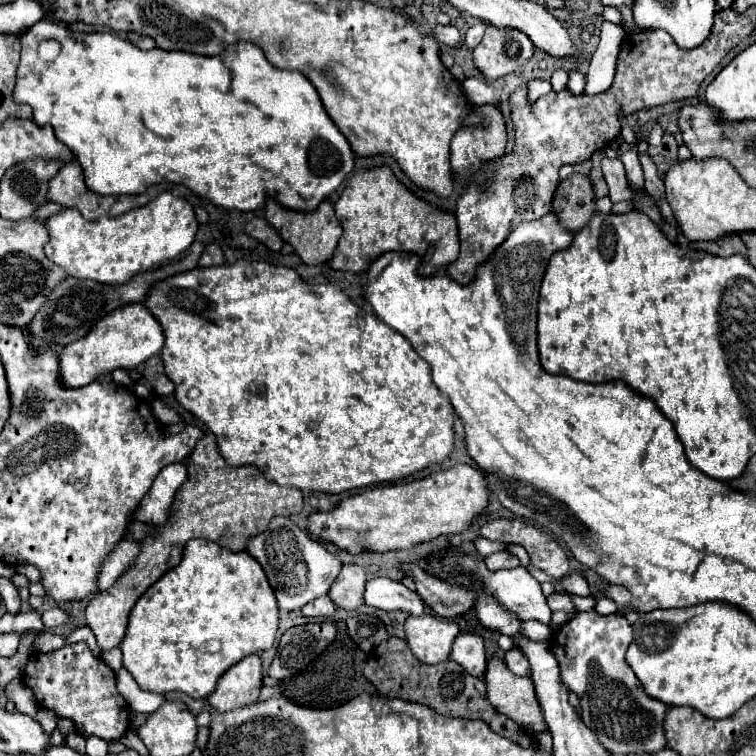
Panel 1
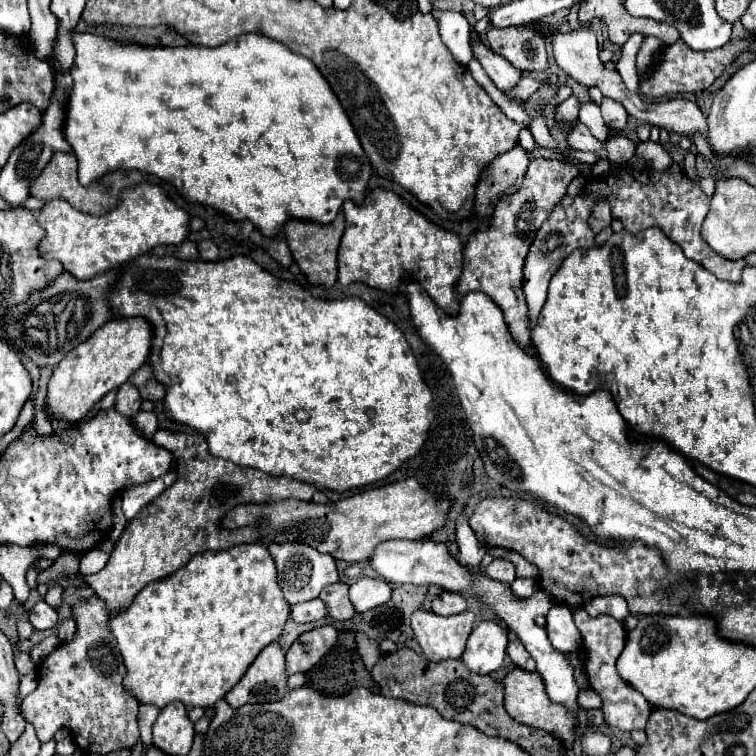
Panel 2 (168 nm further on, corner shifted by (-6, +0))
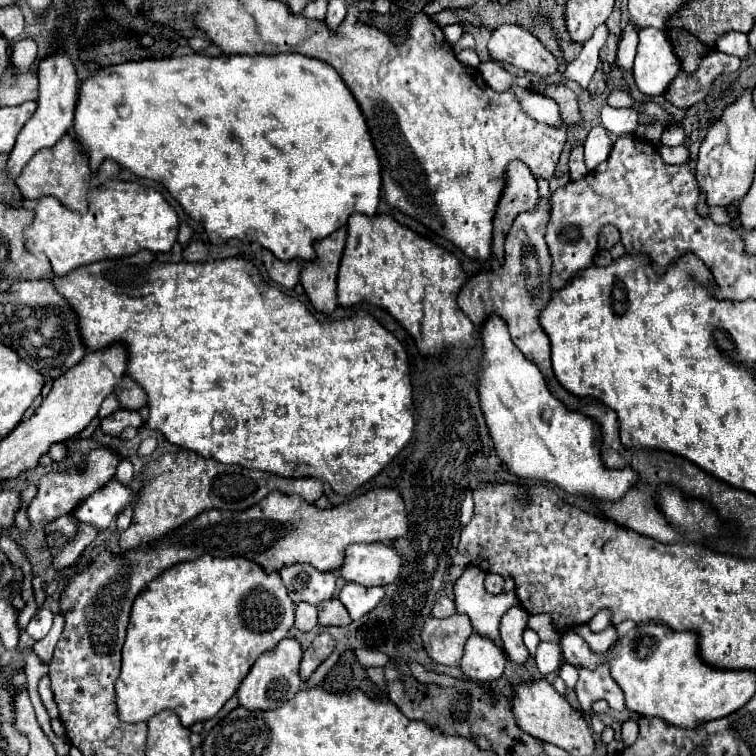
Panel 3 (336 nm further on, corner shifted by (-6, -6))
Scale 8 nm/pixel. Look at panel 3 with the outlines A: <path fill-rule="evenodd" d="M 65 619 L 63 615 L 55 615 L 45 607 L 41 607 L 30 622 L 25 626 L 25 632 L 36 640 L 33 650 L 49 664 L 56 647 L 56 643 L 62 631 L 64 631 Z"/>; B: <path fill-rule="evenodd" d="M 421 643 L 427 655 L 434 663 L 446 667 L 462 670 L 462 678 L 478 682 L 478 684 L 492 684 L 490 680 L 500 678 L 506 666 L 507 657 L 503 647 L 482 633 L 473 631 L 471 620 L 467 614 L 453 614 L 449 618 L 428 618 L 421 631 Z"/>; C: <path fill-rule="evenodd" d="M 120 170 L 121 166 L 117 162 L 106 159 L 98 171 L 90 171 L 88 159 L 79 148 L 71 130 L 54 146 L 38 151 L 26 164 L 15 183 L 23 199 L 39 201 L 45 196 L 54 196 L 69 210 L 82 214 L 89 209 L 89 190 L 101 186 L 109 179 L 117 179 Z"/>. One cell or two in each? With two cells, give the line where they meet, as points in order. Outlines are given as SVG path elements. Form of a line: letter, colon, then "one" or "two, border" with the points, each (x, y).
A: two, border (55, 615), (52, 618), (51, 626), (47, 633), (36, 641)
B: two, border (473, 631), (465, 642), (458, 668)
C: one

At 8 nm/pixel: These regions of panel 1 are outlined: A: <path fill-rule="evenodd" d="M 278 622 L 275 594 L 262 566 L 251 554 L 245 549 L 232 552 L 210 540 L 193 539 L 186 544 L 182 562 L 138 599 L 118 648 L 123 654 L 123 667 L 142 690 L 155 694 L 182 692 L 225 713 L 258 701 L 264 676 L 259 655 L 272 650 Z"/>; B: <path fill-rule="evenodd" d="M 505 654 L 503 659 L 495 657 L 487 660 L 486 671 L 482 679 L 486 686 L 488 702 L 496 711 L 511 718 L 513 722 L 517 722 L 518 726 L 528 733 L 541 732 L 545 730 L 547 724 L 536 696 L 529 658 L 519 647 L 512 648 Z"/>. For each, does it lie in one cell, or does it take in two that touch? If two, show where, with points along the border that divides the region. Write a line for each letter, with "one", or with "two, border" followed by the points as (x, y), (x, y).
A: two, border (258, 655), (246, 655), (230, 666), (218, 678), (215, 687), (204, 700)
B: two, border (503, 659), (507, 667), (515, 674), (530, 676)

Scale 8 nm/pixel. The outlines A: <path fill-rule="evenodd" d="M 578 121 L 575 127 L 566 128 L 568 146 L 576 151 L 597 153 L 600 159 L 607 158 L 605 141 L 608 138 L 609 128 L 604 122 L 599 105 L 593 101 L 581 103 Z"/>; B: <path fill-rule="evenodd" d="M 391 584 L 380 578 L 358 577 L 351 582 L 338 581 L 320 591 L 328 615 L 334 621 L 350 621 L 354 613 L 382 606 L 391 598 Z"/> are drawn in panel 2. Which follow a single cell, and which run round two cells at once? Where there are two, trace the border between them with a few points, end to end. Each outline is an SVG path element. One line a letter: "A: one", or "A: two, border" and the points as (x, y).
A: two, border (579, 121), (589, 130), (593, 137), (604, 142)
B: two, border (349, 582), (348, 597), (355, 612)

